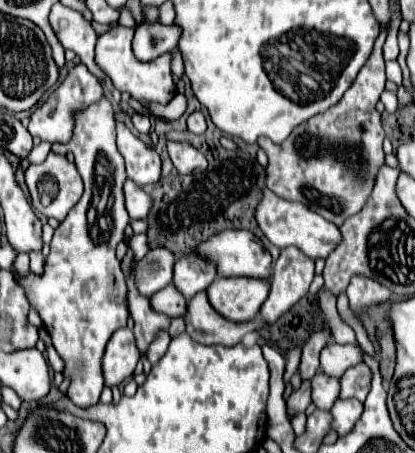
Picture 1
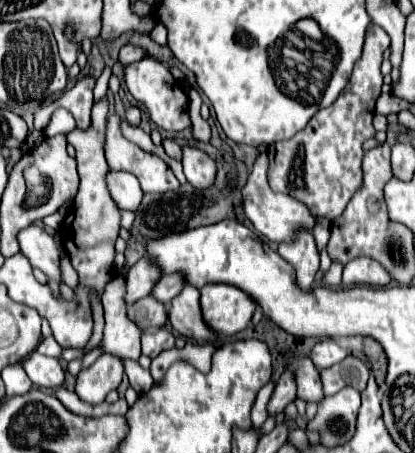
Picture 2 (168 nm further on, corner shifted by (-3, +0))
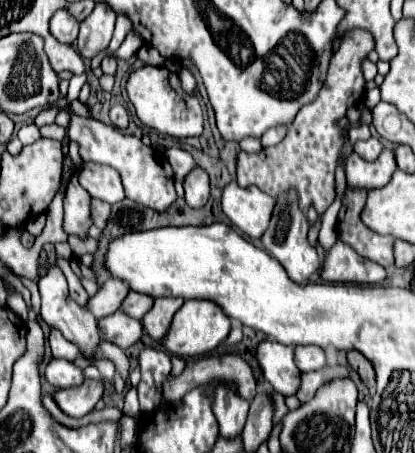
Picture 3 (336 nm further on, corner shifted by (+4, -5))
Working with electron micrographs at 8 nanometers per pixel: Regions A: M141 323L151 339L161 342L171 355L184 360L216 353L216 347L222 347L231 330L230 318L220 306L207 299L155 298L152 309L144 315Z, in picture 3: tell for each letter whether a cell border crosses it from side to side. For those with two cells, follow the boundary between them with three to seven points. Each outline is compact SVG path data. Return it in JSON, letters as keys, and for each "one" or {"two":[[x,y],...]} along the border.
{"A":{"two":[[184,300],[173,315],[170,326],[160,341]]}}

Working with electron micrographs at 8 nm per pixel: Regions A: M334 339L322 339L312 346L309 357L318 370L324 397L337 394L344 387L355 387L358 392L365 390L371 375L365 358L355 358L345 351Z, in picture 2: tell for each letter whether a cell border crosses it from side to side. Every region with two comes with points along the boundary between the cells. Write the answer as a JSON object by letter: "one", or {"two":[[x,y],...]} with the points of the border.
{"A":{"two":[[349,352],[342,360],[318,371]]}}

